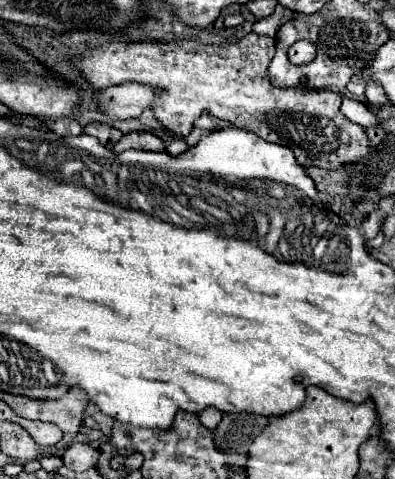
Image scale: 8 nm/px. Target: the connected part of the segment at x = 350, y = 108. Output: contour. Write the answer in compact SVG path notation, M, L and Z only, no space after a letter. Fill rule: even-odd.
M344 97L342 101L342 113L352 121L352 123L360 123L362 127L372 127L378 123L378 117L360 101Z

